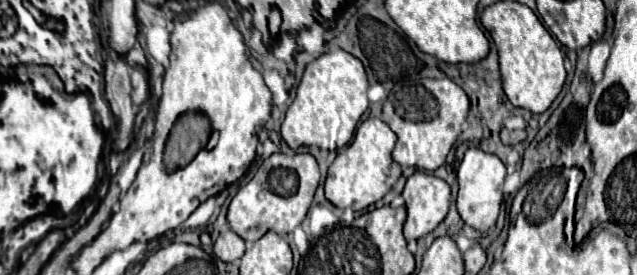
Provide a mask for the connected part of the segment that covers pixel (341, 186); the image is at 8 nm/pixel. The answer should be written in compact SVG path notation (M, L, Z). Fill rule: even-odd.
M366 118L356 128L356 136L352 142L338 150L338 156L330 164L328 176L326 176L326 198L338 206L338 208L352 208L352 210L364 210L370 204L384 198L386 192L396 184L396 180L402 174L402 168L398 162L392 160L392 148L396 144L396 136L390 130L390 126L380 118Z

